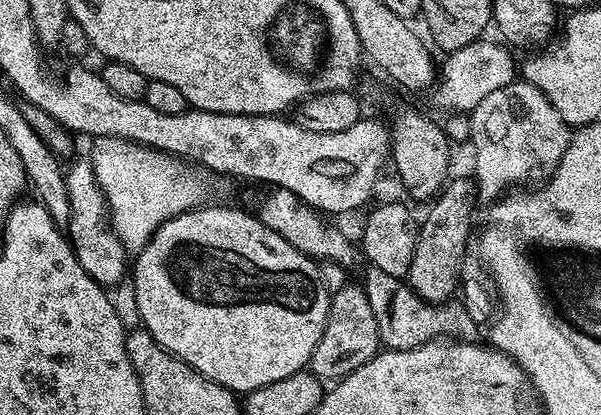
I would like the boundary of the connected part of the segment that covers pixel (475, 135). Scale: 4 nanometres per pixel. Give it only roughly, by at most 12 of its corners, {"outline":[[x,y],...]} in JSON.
{"outline":[[526,82],[469,114],[474,187],[495,202],[510,184],[546,182],[572,129]]}

